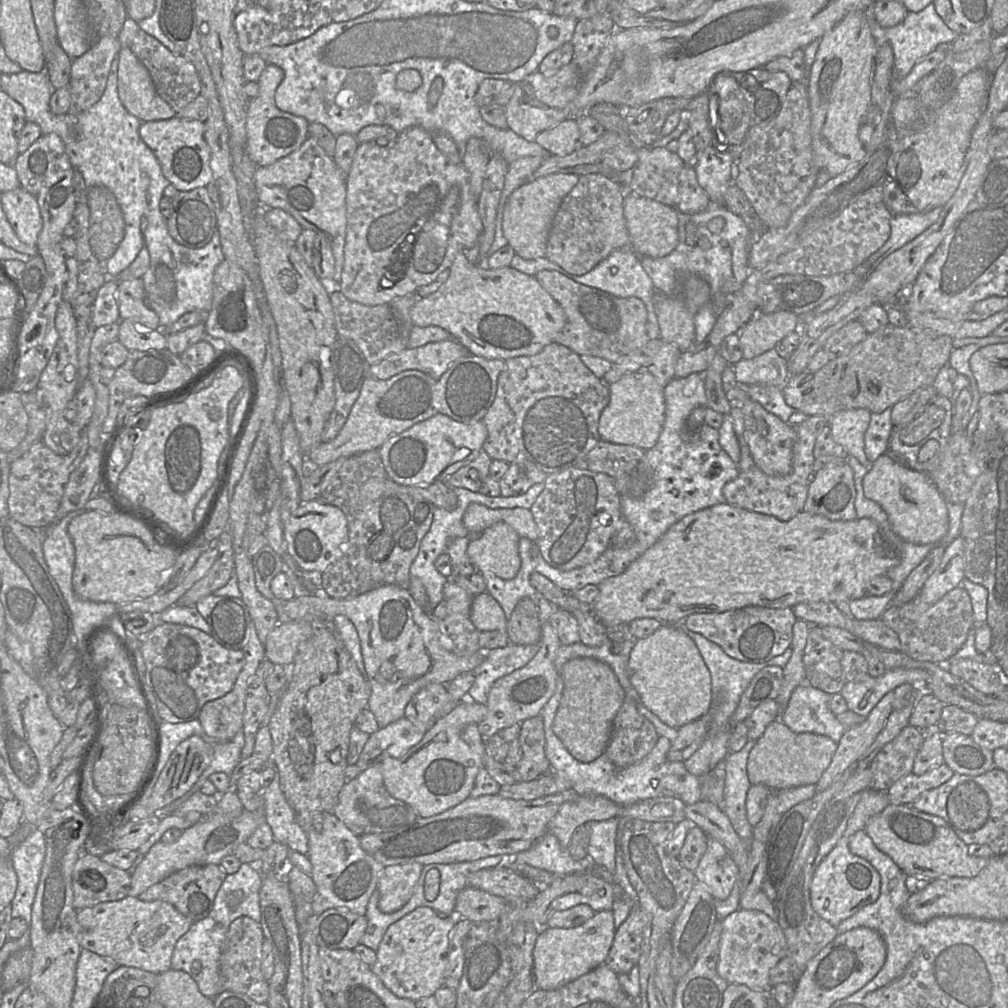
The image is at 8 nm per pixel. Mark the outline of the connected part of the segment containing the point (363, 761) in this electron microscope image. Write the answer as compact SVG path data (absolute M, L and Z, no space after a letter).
M402 717L380 727L369 736L356 765L365 771L386 758L402 756L421 741L431 726Z

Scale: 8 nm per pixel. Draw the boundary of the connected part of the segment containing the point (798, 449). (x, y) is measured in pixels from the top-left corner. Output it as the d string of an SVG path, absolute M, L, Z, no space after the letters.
M823 415L807 416L804 420L794 424L796 440L793 445L792 470L785 476L770 476L762 472L757 466L747 471L741 471L736 478L728 482L722 489L727 504L747 509L753 512L774 516L781 521L788 521L803 511L808 489L814 474L815 441L828 425L829 418Z

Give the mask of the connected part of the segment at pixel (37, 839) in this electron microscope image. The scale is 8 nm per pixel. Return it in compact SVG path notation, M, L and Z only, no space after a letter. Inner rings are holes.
M34 830L21 844L12 849L12 864L17 874L16 893L10 903L12 918L21 917L28 924L31 921L45 851L45 836L39 830Z

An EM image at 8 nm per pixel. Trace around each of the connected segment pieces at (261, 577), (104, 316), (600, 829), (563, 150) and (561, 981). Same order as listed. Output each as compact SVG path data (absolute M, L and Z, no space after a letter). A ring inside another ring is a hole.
M267 544L252 557L251 561L257 589L267 599L275 601L271 582L277 574L284 571L281 556Z
M108 278L99 289L92 305L92 322L97 328L120 320L118 283L116 280Z
M612 817L603 821L589 822L589 824L591 832L588 856L591 857L596 865L614 874L617 832L620 819Z
M565 119L537 134L534 140L550 155L567 155L580 147L580 129L576 119Z
M612 910L597 912L580 926L541 929L533 948L533 981L535 988L554 990L581 977L605 963L615 936Z

